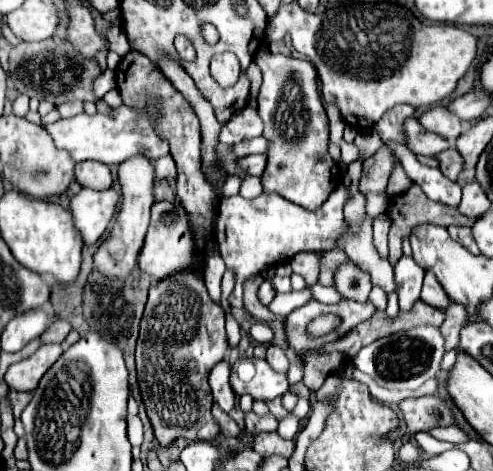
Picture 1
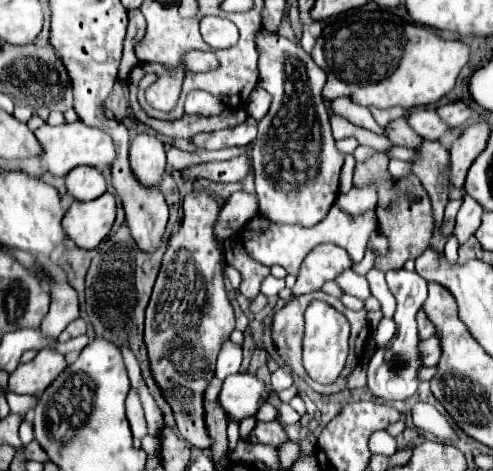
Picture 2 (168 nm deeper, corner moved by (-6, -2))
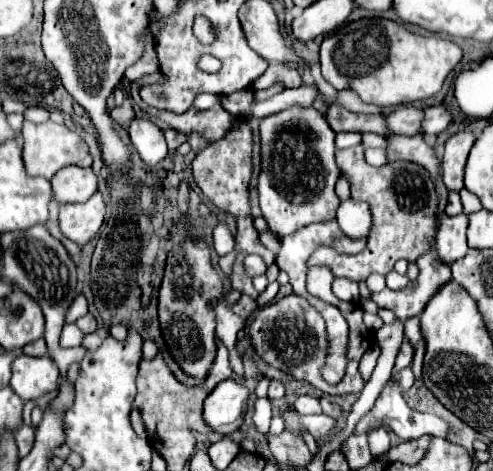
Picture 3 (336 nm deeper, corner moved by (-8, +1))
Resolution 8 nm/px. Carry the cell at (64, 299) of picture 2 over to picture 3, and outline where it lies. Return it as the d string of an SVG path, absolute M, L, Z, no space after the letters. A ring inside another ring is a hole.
M78 294L74 298L74 302L70 304L68 312L66 312L66 322L76 322L80 316L84 316L88 312L88 304L86 304L86 298L82 294Z

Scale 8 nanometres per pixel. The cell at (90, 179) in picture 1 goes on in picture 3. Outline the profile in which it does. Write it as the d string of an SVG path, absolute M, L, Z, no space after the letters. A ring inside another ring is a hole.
M66 166L52 178L54 198L62 202L86 202L98 190L98 178L92 168Z

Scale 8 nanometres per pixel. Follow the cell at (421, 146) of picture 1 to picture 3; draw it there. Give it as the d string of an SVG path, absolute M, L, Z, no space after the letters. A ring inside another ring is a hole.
M330 106L326 112L326 120L334 132L376 132L384 138L392 136L392 132L388 132L388 124L384 116L354 114L346 108Z

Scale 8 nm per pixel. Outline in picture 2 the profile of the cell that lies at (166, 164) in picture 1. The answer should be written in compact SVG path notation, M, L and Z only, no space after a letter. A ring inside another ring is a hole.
M240 155L228 161L220 161L220 163L202 163L202 165L194 165L182 171L184 177L188 179L196 179L196 177L204 177L210 179L214 183L232 183L232 181L240 181L246 177L246 173L250 173L250 161Z

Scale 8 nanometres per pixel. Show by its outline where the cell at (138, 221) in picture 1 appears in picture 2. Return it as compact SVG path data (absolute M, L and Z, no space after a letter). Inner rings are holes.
M138 133L130 143L130 165L142 183L158 185L166 169L164 143L148 133Z

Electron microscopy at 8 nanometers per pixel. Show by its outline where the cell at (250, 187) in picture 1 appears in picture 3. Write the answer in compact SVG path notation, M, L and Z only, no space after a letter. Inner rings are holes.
M218 220L218 224L214 226L214 250L218 252L218 256L224 256L224 254L232 252L232 248L234 248L232 232L226 222Z

